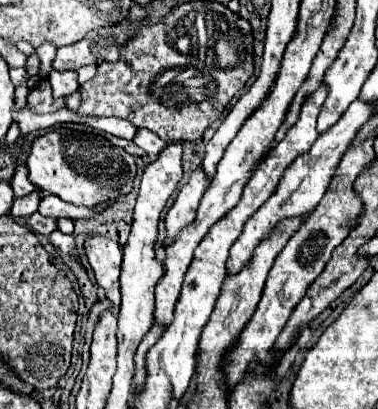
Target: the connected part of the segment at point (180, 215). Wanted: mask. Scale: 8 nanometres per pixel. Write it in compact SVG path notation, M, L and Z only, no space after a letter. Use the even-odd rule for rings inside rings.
M197 167L193 171L193 175L189 177L189 181L183 185L183 189L179 191L173 207L167 213L165 225L167 225L167 241L163 243L165 247L173 241L173 237L189 223L193 223L193 217L197 215L197 207L201 201L201 195L207 191L211 179L205 175L205 171L201 171L201 167Z

